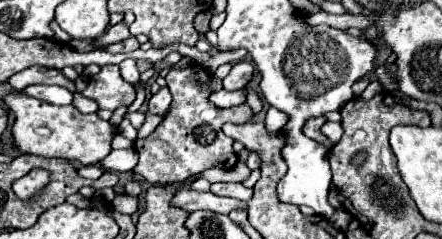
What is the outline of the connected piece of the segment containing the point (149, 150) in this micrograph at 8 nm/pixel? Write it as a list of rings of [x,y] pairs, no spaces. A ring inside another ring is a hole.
[[[199,64],[169,70],[165,80],[173,94],[171,110],[151,136],[147,136],[145,140],[135,140],[139,164],[133,168],[133,172],[145,176],[147,182],[151,184],[183,182],[189,176],[201,174],[215,166],[221,168],[235,166],[237,156],[233,152],[233,138],[225,136],[221,130],[225,122],[233,122],[235,112],[231,108],[221,110],[213,102],[209,102],[211,94],[211,88],[207,86],[209,78],[211,74]]]

